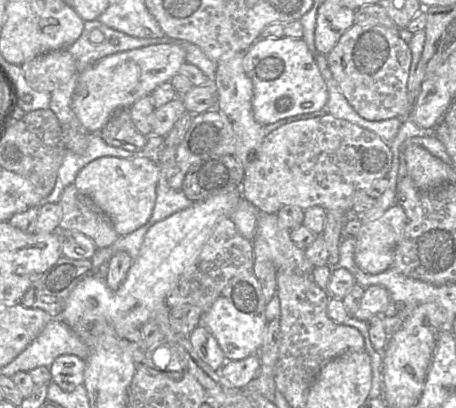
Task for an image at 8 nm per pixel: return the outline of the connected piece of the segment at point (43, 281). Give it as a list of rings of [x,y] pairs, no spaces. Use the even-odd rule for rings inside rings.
[[[61,256],[32,283],[20,304],[26,308],[44,310],[52,318],[58,318],[73,289],[89,275],[92,275],[91,260],[74,260]]]

